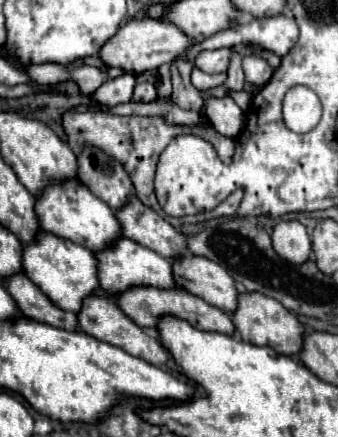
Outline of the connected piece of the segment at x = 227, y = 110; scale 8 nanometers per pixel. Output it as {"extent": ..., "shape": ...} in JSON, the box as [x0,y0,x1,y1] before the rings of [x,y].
{"extent":[202,97,242,137],"shape":[[[222,97],[222,99],[206,99],[202,113],[208,117],[208,121],[212,123],[212,127],[216,127],[216,131],[220,135],[226,137],[236,137],[242,129],[242,109],[234,103],[232,97]]]}

